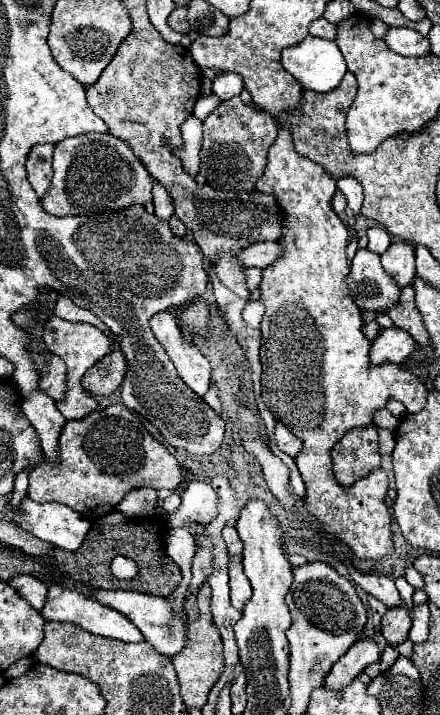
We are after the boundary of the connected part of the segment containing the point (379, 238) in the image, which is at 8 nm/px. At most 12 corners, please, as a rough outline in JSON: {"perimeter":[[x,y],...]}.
{"perimeter":[[384,228],[368,230],[368,250],[384,254],[390,234]]}

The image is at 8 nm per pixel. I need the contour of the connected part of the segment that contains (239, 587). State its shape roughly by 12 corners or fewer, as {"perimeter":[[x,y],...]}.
{"perimeter":[[230,560],[230,602],[242,610],[252,596],[240,560]]}

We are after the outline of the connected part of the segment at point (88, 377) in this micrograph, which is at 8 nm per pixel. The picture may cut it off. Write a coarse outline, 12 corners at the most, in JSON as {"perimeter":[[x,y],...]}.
{"perimeter":[[112,350],[86,370],[82,388],[108,396],[126,374],[124,354]]}

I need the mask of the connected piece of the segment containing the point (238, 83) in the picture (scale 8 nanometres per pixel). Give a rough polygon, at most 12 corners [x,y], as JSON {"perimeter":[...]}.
{"perimeter":[[220,72],[212,92],[220,100],[238,96],[244,82],[234,72]]}

